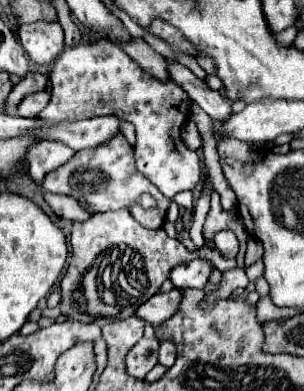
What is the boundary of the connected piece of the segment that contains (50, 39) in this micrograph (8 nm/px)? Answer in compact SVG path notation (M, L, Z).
M59 22L21 24L17 34L23 50L37 64L51 64L63 52L63 30Z

